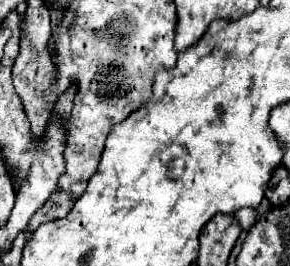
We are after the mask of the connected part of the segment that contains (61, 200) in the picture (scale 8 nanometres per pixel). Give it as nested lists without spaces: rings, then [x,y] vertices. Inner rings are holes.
[[[57,190],[54,192],[49,200],[48,204],[45,204],[29,222],[29,230],[35,232],[43,222],[64,218],[70,212],[73,207],[74,200],[63,190]]]

